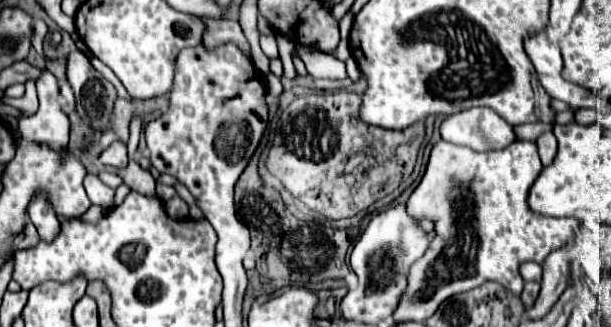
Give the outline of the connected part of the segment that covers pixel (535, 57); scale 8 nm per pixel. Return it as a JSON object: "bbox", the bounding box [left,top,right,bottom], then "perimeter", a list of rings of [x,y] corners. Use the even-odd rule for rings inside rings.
{"bbox":[525,33,563,75],"perimeter":[[[545,33],[529,37],[525,43],[527,43],[525,51],[527,51],[527,55],[529,55],[529,59],[535,65],[539,75],[561,75],[563,59],[559,59],[555,55],[555,61],[553,61],[553,51],[551,49],[555,49],[555,47],[547,41]]]}

